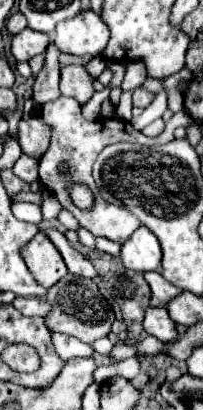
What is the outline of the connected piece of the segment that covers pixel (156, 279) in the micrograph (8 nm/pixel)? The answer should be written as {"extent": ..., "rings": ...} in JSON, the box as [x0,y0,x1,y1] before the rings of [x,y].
{"extent":[145,271,183,307],"rings":[[[151,271],[151,273],[145,273],[145,279],[151,287],[151,305],[153,307],[165,307],[173,297],[177,297],[183,289],[171,285],[159,271]]]}

